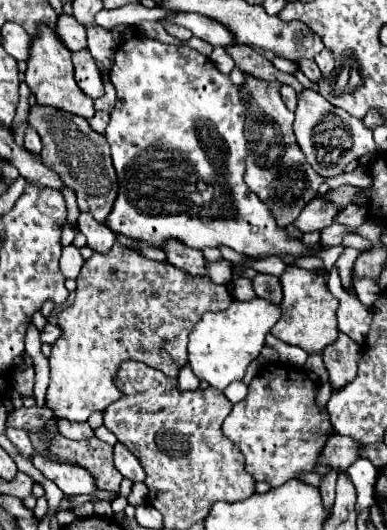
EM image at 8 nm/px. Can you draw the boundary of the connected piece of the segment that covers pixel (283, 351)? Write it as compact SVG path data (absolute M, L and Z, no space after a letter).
M268 333L265 345L273 347L279 354L279 360L282 363L288 363L298 369L303 369L308 359L308 354L297 346L288 345L279 339L276 339L271 333Z

